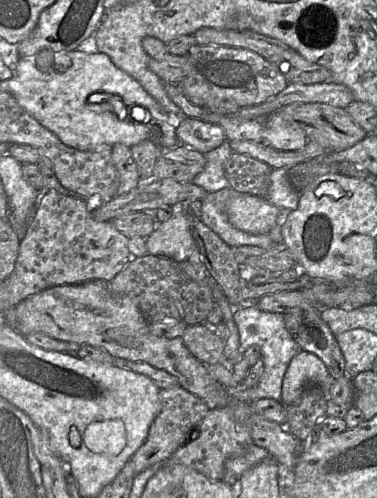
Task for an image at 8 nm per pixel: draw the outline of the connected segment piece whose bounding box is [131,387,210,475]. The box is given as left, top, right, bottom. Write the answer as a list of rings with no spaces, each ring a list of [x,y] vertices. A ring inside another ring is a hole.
[[[182,387],[160,389],[159,398],[161,411],[150,425],[146,441],[131,459],[135,475],[157,463],[166,462],[189,440],[193,430],[210,410],[204,401]]]

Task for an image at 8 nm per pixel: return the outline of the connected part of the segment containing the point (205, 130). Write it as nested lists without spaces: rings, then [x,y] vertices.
[[[180,117],[175,126],[180,144],[202,154],[219,147],[226,140],[221,126],[197,118]]]

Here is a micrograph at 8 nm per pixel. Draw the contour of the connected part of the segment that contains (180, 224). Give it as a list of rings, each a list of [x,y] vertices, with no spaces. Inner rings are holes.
[[[183,204],[172,206],[170,219],[156,225],[146,238],[147,253],[176,261],[185,261],[194,247],[188,215]]]

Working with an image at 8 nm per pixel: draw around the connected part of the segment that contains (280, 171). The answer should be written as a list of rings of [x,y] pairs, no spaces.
[[[273,168],[270,174],[269,191],[265,199],[282,211],[292,211],[298,207],[299,191],[289,179],[288,168]]]

